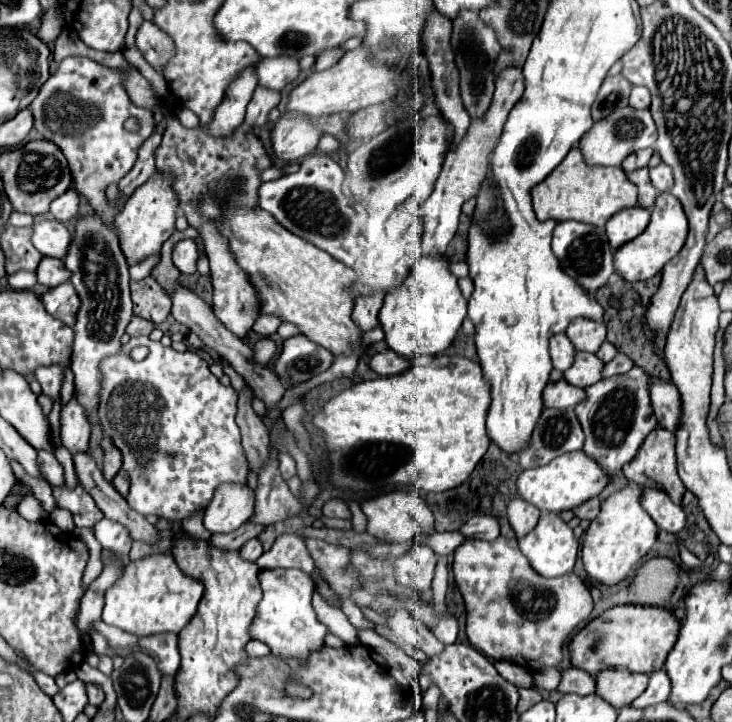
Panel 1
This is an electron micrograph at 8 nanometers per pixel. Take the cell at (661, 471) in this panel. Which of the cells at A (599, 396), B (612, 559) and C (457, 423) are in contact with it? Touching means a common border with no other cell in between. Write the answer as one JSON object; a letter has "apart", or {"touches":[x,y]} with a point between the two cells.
{"A":{"touches":[639,447]},"B":{"touches":[636,484]},"C":"apart"}

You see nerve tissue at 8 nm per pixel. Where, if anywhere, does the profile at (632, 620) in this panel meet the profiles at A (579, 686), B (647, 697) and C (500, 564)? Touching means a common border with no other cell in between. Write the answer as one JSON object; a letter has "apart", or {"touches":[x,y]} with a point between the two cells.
{"A":{"touches":[583,670]},"B":{"touches":[657,670]},"C":{"touches":[582,625]}}

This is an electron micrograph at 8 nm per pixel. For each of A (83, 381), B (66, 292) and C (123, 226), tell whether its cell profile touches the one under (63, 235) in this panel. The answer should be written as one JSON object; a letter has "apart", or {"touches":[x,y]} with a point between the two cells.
{"A":{"touches":[68,248]},"B":"apart","C":"apart"}

